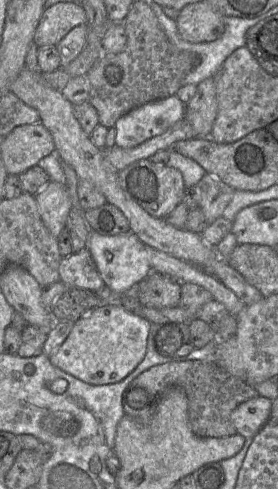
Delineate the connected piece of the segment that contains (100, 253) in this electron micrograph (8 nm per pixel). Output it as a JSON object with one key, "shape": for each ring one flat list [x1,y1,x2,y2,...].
{"shape":[[89,230,88,246,97,270,107,288,116,295,125,295,143,282,152,272,146,246,133,233,117,234,113,236,101,235]]}

